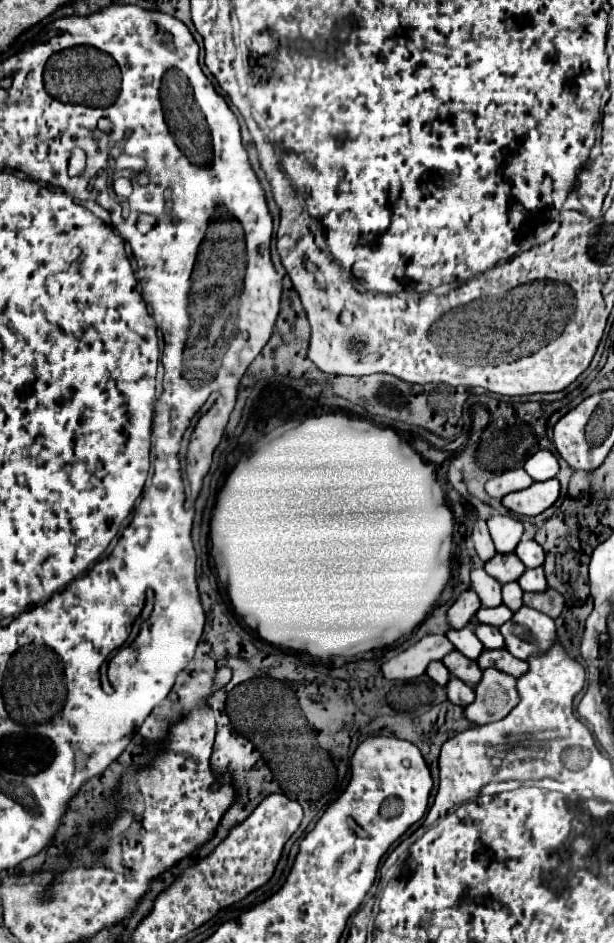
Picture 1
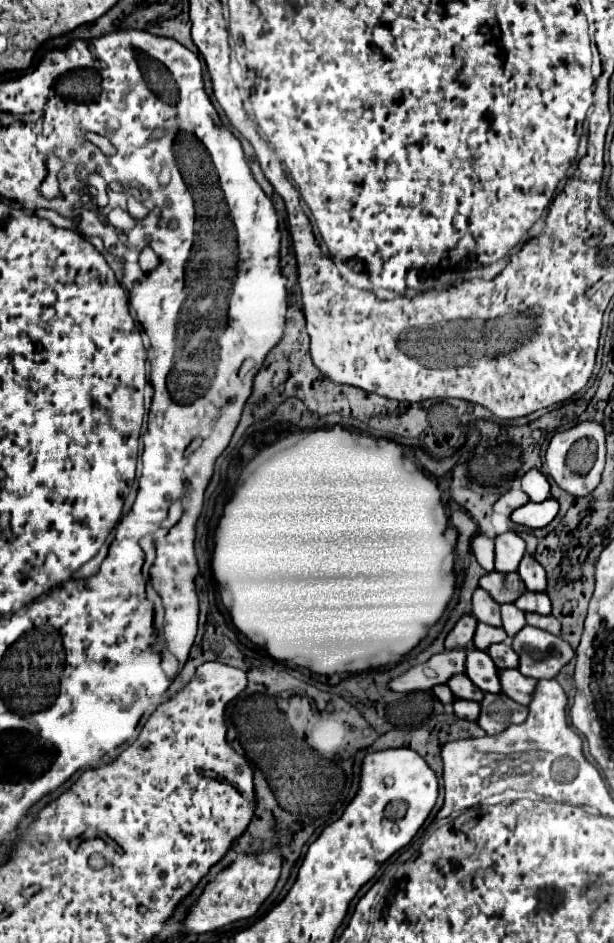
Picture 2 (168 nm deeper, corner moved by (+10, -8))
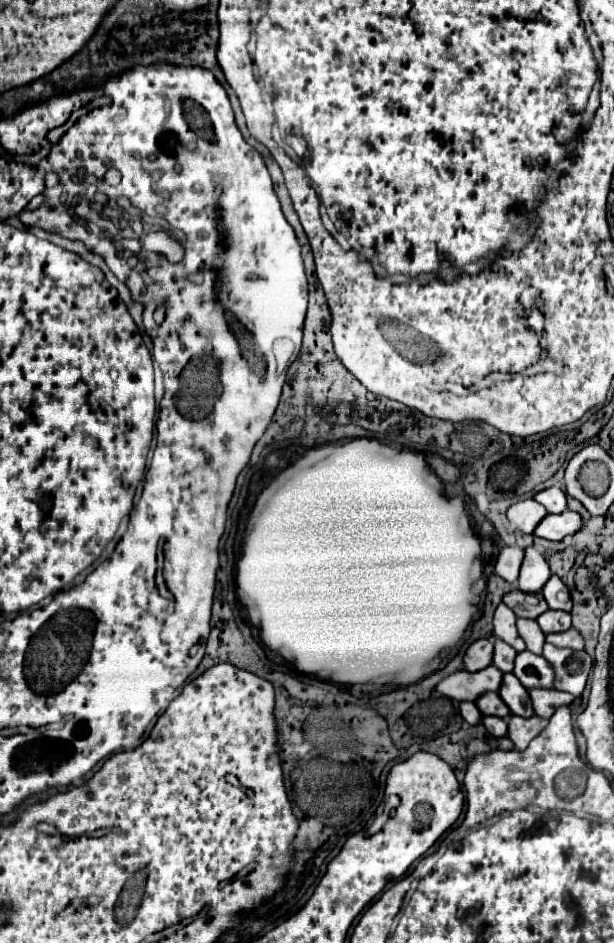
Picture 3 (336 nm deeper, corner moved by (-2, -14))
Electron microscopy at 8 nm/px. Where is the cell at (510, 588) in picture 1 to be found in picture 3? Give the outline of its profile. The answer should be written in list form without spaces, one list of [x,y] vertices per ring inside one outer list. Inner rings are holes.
[[[519,618],[517,620],[517,630],[519,630],[519,636],[525,640],[527,650],[533,652],[533,654],[541,654],[543,644],[545,644],[545,634],[537,626],[537,622],[535,620],[527,620],[527,618]]]

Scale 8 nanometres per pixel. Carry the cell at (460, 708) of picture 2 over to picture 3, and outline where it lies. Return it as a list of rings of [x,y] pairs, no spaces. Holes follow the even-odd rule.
[[[483,716],[481,724],[487,728],[489,734],[493,736],[505,736],[507,734],[507,724],[503,718],[489,718],[489,716]]]

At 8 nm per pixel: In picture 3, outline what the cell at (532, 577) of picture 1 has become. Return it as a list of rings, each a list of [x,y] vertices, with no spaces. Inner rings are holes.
[[[547,610],[545,614],[541,614],[541,618],[537,618],[537,624],[541,626],[541,630],[545,634],[563,632],[563,630],[571,628],[571,614],[565,614],[559,610]]]

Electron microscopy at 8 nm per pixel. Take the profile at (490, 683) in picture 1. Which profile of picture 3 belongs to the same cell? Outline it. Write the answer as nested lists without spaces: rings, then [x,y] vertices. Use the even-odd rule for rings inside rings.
[[[509,714],[507,726],[509,726],[507,738],[515,744],[517,750],[525,750],[527,744],[547,726],[547,720],[545,720],[545,718],[539,718],[539,716],[521,718],[521,716]]]

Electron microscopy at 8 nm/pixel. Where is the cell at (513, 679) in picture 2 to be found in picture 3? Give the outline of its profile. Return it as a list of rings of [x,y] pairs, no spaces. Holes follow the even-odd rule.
[[[531,690],[531,702],[533,702],[533,710],[537,716],[543,718],[551,718],[555,708],[563,706],[563,704],[571,704],[573,696],[567,692],[557,692],[557,690]]]

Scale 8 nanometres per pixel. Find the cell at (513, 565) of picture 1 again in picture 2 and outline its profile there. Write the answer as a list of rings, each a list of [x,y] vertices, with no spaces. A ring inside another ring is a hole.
[[[501,572],[485,574],[479,586],[487,590],[499,604],[513,604],[521,594],[525,594],[525,584],[517,572],[513,572],[511,576],[501,576]]]

